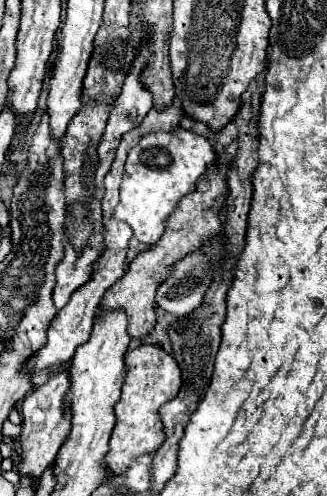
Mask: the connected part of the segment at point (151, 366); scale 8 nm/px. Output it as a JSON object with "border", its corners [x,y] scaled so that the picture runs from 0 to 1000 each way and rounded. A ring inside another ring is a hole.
{"border":[[[428,694],[385,714],[385,766],[373,778],[373,798],[349,819],[355,859],[333,887],[333,909],[318,919],[318,931],[343,956],[379,956],[398,944],[398,931],[443,915],[471,915],[495,891],[495,847],[489,819],[520,810],[541,798],[557,778],[550,742],[489,698]]]}

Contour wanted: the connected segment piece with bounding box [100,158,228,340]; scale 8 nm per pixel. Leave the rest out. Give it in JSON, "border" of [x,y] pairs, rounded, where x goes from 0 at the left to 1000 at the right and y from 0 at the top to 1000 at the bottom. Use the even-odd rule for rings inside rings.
{"border":[[[667,319],[661,331],[648,335],[648,343],[636,343],[636,351],[630,351],[630,375],[606,375],[606,383],[593,383],[587,391],[569,391],[550,403],[538,427],[508,448],[508,468],[489,480],[489,488],[477,488],[477,496],[428,508],[404,524],[391,548],[367,560],[367,569],[355,569],[343,581],[324,585],[306,613],[318,613],[324,621],[330,617],[379,621],[391,629],[391,645],[398,645],[391,669],[404,681],[422,685],[471,661],[471,593],[477,593],[477,581],[489,577],[489,569],[502,560],[514,560],[526,532],[544,528],[550,520],[563,520],[569,512],[606,504],[618,496],[618,488],[630,488],[648,476],[679,468],[679,448],[667,440],[667,423],[691,407],[691,395],[697,395],[697,375],[685,367],[685,351],[691,351],[691,343],[679,343],[673,319]]]}

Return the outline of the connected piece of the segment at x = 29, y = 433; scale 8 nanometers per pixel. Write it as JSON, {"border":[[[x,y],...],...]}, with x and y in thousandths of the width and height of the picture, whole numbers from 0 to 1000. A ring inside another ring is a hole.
{"border":[[[208,746],[171,750],[147,762],[147,770],[122,782],[104,782],[67,810],[67,931],[61,931],[61,956],[92,956],[110,968],[128,960],[128,952],[165,935],[171,915],[190,899],[190,891],[202,887],[208,871],[214,871],[214,819],[196,806],[202,794],[214,786],[214,754]]]}

